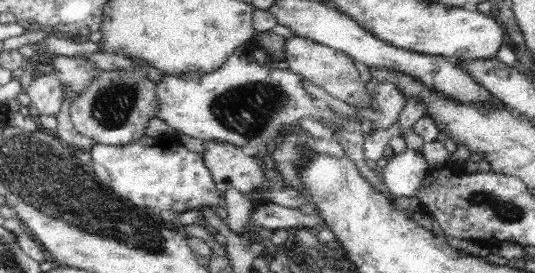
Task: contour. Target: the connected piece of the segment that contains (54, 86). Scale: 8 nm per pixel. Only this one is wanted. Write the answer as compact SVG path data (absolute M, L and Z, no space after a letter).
M42 74L33 79L26 89L34 105L42 115L54 115L60 111L63 101L63 83L53 74Z

